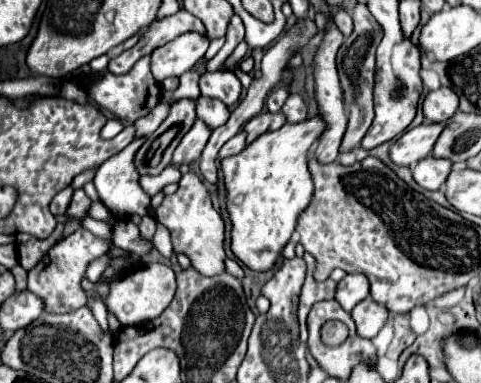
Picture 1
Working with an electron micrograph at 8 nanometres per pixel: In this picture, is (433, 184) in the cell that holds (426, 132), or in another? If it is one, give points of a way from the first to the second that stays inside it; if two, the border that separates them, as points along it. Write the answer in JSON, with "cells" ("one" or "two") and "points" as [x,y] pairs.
{"cells":"two","points":[[412,168],[415,168],[419,164],[419,161],[422,161],[423,159],[425,159],[425,157],[432,154]]}

